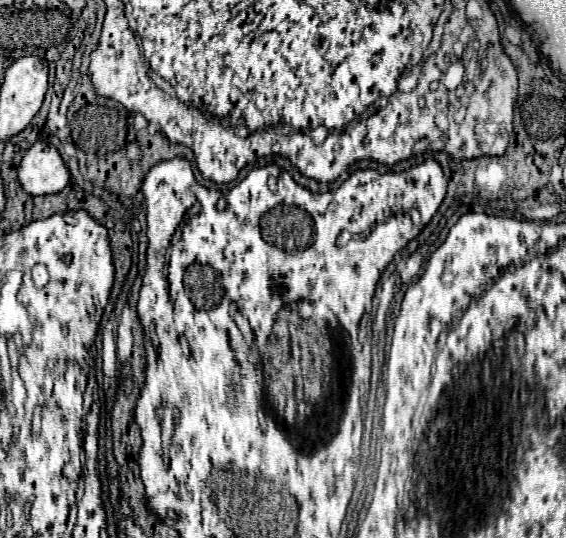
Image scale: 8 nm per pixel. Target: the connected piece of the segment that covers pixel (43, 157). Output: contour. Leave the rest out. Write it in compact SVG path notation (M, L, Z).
M37 141L19 165L19 183L29 195L59 193L67 187L71 173L59 151L45 141Z

